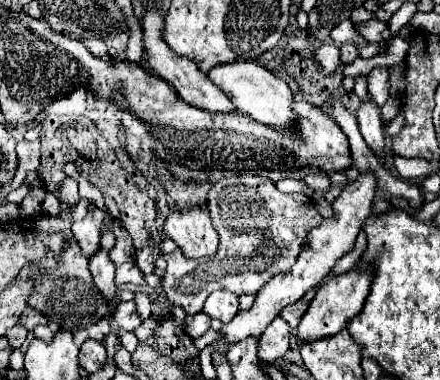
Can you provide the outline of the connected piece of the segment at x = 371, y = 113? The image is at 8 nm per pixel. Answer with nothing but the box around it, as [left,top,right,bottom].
[357,98,385,160]

